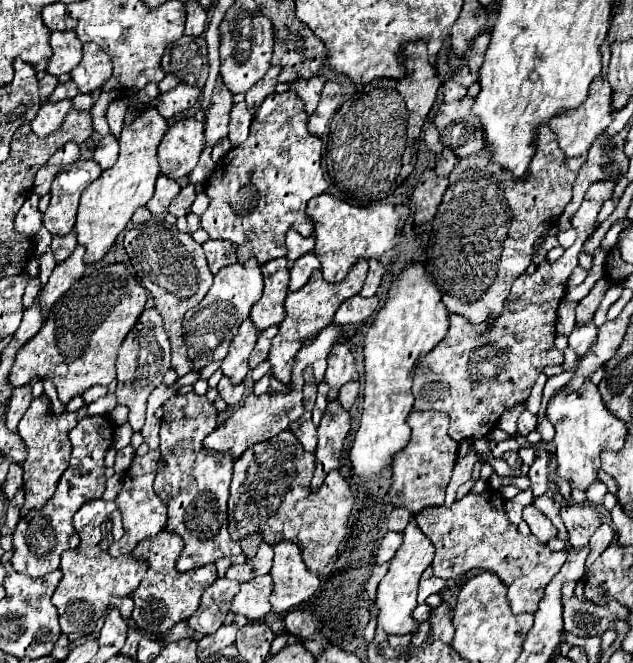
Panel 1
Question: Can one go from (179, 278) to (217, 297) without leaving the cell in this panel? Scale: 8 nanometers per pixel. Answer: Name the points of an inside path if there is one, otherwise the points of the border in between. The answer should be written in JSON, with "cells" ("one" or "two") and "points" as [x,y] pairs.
{"cells":"two","points":[[193,369],[193,362],[188,356],[185,343],[183,331],[184,316],[188,310],[197,306],[210,291],[214,275]]}

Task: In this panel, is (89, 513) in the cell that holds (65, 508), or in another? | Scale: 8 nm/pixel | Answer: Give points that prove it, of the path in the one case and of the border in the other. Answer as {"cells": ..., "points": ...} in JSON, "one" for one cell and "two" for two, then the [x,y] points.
{"cells":"two","points":[[59,569],[61,555],[66,550],[76,549],[80,545],[80,537],[73,525],[74,514],[77,514],[88,500],[101,498]]}

